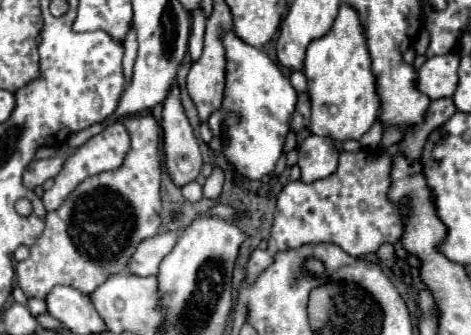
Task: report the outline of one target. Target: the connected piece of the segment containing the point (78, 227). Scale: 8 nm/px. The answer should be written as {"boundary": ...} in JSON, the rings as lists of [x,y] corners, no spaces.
{"boundary":[[[130,115],[124,117],[122,123],[130,135],[130,149],[124,157],[124,163],[114,171],[104,171],[84,179],[72,195],[64,201],[64,205],[46,215],[46,227],[40,239],[30,247],[30,257],[16,265],[18,287],[24,291],[28,299],[46,299],[48,291],[54,285],[70,285],[86,295],[90,295],[96,287],[100,287],[110,275],[128,271],[128,259],[134,255],[136,247],[158,233],[160,229],[160,125],[154,115]]]}

